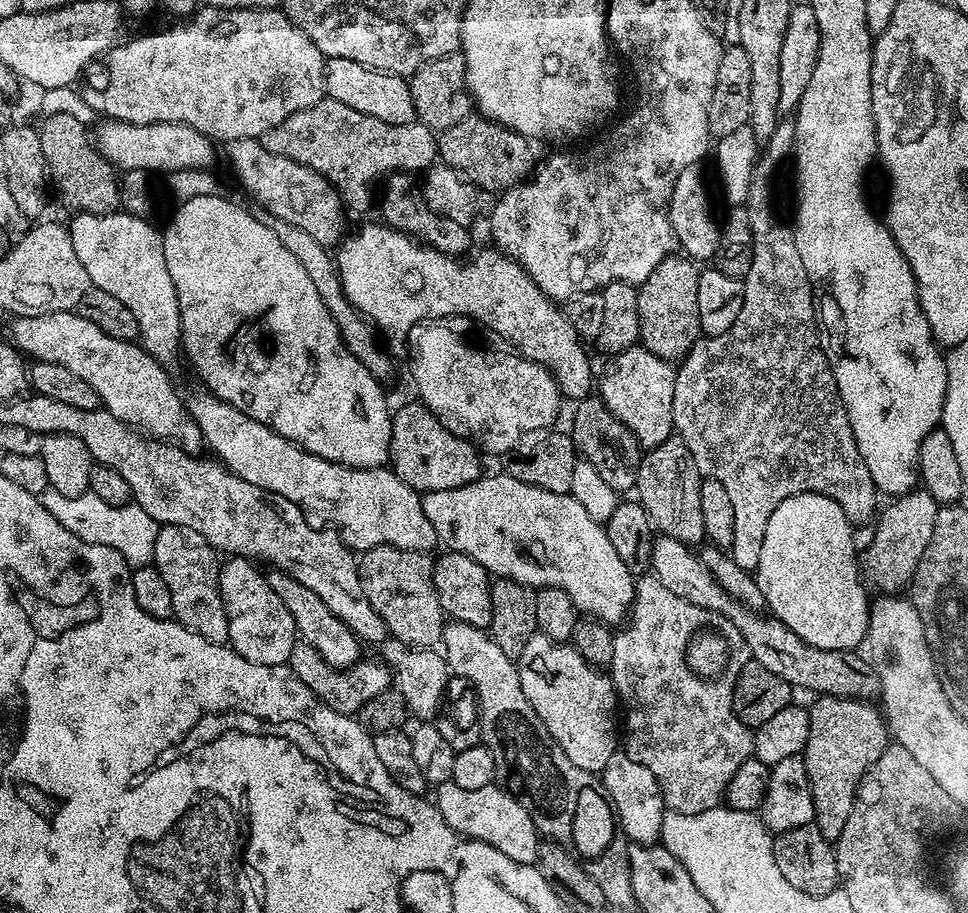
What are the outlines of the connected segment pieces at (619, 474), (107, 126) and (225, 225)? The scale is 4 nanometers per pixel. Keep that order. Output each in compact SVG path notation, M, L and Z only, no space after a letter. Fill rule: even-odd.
M589 394L583 400L575 401L572 412L572 428L570 427L570 435L572 445L575 446L577 453L586 461L590 462L590 466L594 466L594 470L598 470L599 476L617 492L624 494L627 490L635 489L636 471L640 465L642 449L638 438L634 438L634 434L630 434L630 430L626 430L626 426L622 426L622 422L618 422L618 418L614 418L614 414L610 414L610 410L604 405L604 401L599 395Z
M107 118L99 121L96 132L94 128L94 143L100 153L112 163L112 167L117 170L129 172L130 170L142 170L149 174L164 172L171 174L176 171L211 169L212 163L216 160L217 145L206 134L194 130L185 124L171 124L164 122L162 124L127 124L121 120L110 120Z
M202 196L190 198L189 201L181 203L178 210L172 216L172 221L168 224L168 229L163 229L164 237L164 257L166 258L166 270L170 270L170 278L174 278L174 290L178 294L178 306L180 307L180 342L183 355L188 356L194 371L200 375L200 380L207 391L213 393L222 402L242 410L250 418L262 422L270 430L282 434L290 442L294 442L298 447L305 448L310 454L318 458L326 458L332 464L344 464L348 468L383 468L389 463L388 451L390 450L390 434L392 433L392 412L388 408L388 400L384 397L381 381L375 380L350 354L350 350L345 346L344 340L340 336L338 326L326 310L322 298L318 298L318 289L314 287L314 282L310 282L306 269L302 262L278 242L278 234L270 230L251 211L247 212L240 204L235 204L225 196Z

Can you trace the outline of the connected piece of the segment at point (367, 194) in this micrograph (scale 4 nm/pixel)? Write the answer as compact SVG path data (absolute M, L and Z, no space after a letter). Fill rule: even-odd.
M323 99L314 102L306 110L298 110L298 114L290 114L286 122L274 126L265 136L259 137L260 144L272 154L284 155L316 171L336 188L343 200L343 207L349 213L364 212L373 207L372 183L383 181L393 172L423 173L432 167L438 156L438 136L425 124L413 122L410 124L391 124L382 122L382 118L374 118L370 114L362 114L362 110L353 110L337 100Z

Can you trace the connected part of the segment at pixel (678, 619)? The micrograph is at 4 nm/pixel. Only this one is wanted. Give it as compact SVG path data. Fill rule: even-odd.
M645 574L636 580L636 593L632 599L632 606L628 609L627 617L619 631L614 635L614 658L610 665L610 675L612 684L616 688L619 707L622 709L623 752L634 758L634 762L642 762L642 766L646 766L646 770L654 774L667 811L678 814L702 814L711 808L721 807L728 790L728 783L734 778L734 774L738 774L742 762L746 762L752 756L754 735L753 729L744 725L732 712L733 688L740 668L746 666L750 658L746 642L742 634L738 634L738 626L734 626L734 622L727 620L721 612L704 610L702 606L694 606L694 602L685 602L683 598L678 598L678 594L666 590L666 586L662 586L662 582L658 582L656 576Z

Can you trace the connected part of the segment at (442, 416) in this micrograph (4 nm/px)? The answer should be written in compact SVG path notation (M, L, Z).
M430 324L420 330L422 332L415 340L412 350L412 378L421 396L419 396L421 403L424 404L432 415L439 419L440 424L443 425L444 428L450 429L452 433L464 439L472 440L472 442L479 445L486 454L488 452L490 454L497 454L497 456L503 456L512 449L518 449L533 443L536 439L540 438L542 433L549 431L553 425L555 425L552 423L555 422L556 415L560 412L562 397L560 394L560 387L556 385L556 379L552 377L552 373L549 372L548 369L543 368L541 364L534 363L533 360L528 360L512 352L506 354L504 352L492 352L490 350L474 348L466 344L454 331L442 325L443 324Z

